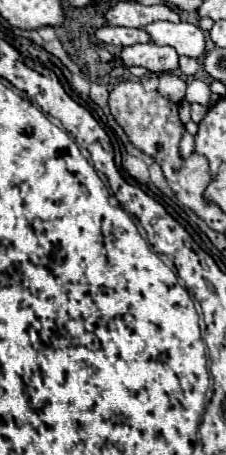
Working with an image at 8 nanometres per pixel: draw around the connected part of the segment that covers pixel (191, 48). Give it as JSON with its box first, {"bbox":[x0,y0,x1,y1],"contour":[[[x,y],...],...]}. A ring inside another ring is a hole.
{"bbox":[144,22,206,58],"contour":[[[154,22],[144,28],[150,36],[152,42],[160,46],[172,46],[180,56],[190,56],[190,58],[204,58],[206,56],[206,46],[204,46],[204,32],[190,24],[190,22]]]}

